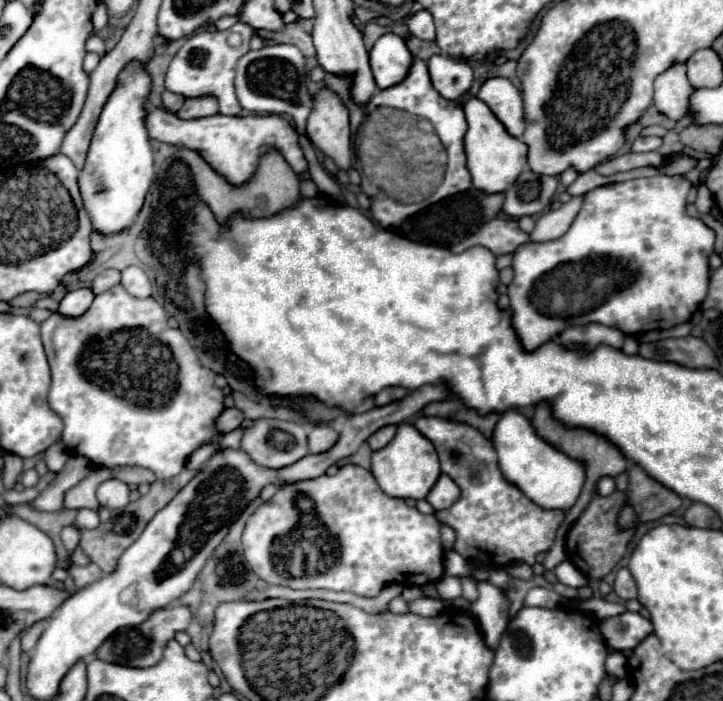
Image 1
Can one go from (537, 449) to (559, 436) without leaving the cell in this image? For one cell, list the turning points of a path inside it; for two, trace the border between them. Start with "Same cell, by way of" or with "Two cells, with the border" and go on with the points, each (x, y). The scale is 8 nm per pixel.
Two cells, with the border (531, 421), (538, 437), (541, 437), (548, 445), (551, 445), (551, 448), (558, 449), (559, 452), (565, 453), (571, 460), (574, 460)

